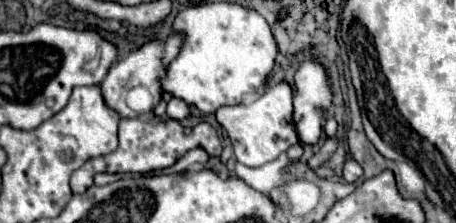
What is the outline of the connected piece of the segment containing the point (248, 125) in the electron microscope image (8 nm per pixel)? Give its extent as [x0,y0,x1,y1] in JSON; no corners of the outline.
[214,83,298,167]

